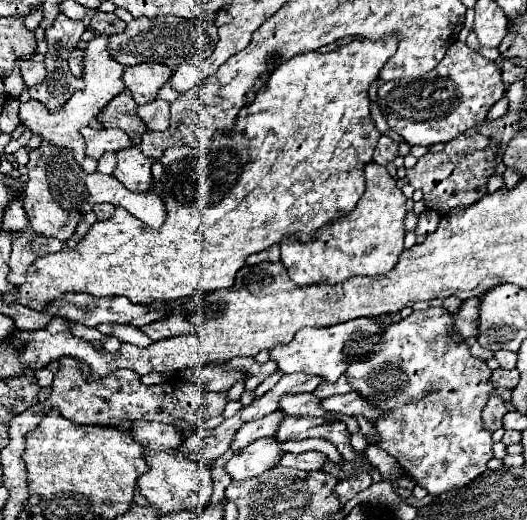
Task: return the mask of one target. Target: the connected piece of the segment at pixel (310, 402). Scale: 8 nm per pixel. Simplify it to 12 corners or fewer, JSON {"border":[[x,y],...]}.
{"border":[[287,394],[279,408],[285,414],[327,418],[313,394]]}

